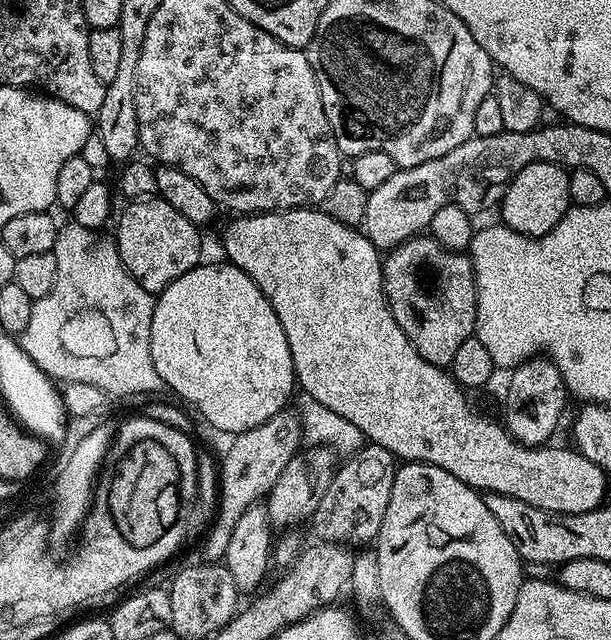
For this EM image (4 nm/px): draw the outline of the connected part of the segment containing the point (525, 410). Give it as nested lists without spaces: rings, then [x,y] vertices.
[[[533,357],[521,363],[519,367],[511,372],[508,379],[508,396],[504,399],[504,416],[502,422],[509,435],[521,443],[524,447],[543,447],[549,442],[548,439],[560,427],[560,418],[564,415],[564,410],[568,407],[570,392],[564,383],[562,373],[558,365],[554,365],[547,357]]]

